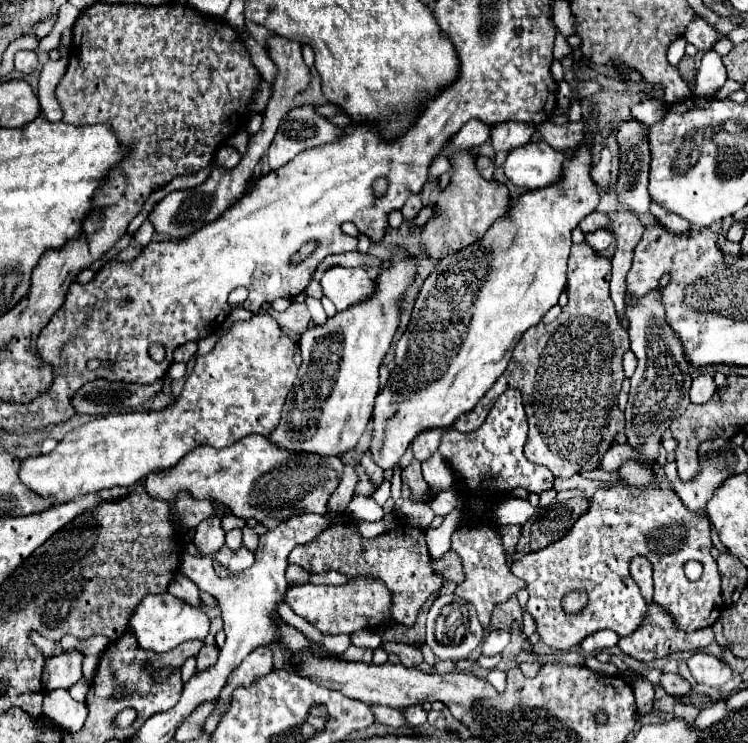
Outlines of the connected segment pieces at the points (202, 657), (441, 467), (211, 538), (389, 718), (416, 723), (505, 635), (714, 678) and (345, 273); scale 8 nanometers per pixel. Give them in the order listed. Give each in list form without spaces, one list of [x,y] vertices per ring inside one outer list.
[[[204,645],[200,649],[200,653],[196,655],[196,673],[206,671],[208,667],[212,667],[218,659],[218,653],[220,653],[220,649],[216,645]]]
[[[434,453],[428,461],[424,461],[422,471],[424,471],[424,481],[434,491],[446,491],[454,483],[452,473],[450,469],[446,469],[446,461],[442,461],[440,453]]]
[[[212,517],[212,519],[206,519],[206,521],[202,521],[200,525],[194,527],[192,543],[196,545],[200,555],[214,557],[220,551],[220,547],[224,545],[224,535],[226,533],[220,525],[220,519]]]
[[[374,705],[374,715],[376,723],[392,725],[392,727],[404,727],[404,707],[388,707],[388,705]]]
[[[410,705],[406,709],[406,719],[410,727],[420,727],[426,723],[426,711],[420,705]]]
[[[494,629],[486,635],[486,639],[482,641],[482,653],[484,655],[496,655],[502,653],[504,647],[510,643],[510,633],[504,629]]]
[[[704,651],[694,653],[688,659],[688,667],[696,677],[696,681],[708,687],[722,687],[732,677],[732,669],[728,667],[728,663]]]
[[[332,267],[326,271],[326,275],[322,277],[322,291],[324,295],[336,305],[338,311],[344,311],[348,309],[350,305],[358,305],[360,301],[366,301],[374,295],[376,291],[376,281],[362,269],[362,267],[352,267],[352,269],[346,269],[346,267]]]

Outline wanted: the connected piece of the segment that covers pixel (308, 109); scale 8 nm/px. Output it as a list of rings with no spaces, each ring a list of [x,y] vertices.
[[[298,105],[288,111],[268,149],[270,169],[278,169],[298,153],[336,141],[342,129],[314,111],[314,105]]]

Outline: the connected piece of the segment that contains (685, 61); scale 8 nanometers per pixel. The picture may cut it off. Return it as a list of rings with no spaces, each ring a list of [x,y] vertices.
[[[682,57],[682,61],[678,63],[678,71],[682,75],[682,79],[692,87],[694,79],[696,79],[696,67],[694,67],[694,59],[692,57]]]

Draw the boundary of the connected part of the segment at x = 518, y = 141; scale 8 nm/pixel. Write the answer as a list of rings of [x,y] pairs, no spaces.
[[[500,123],[500,125],[491,128],[490,140],[496,152],[509,151],[526,145],[530,141],[532,131],[534,131],[534,125],[526,125],[526,123]]]

